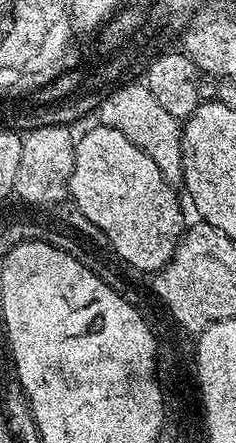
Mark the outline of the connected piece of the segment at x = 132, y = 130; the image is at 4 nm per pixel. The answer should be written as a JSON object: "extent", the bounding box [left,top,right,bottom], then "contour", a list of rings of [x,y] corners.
{"extent":[97,84,183,183],"contour":[[[120,84],[104,96],[97,110],[98,124],[121,131],[129,143],[141,147],[153,163],[165,175],[165,179],[172,183],[183,180],[183,125],[180,118],[169,115],[169,111],[161,108],[161,103],[153,99],[153,91],[149,91],[146,84]]]}

